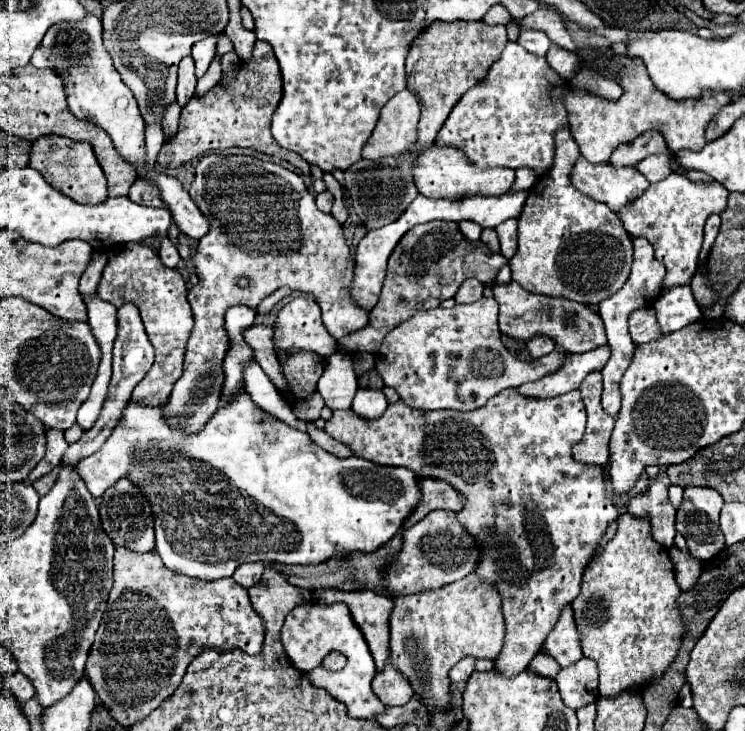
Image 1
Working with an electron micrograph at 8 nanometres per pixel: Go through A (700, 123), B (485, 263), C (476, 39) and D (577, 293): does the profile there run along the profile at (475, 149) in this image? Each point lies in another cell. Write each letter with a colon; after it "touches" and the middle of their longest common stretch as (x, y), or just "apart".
A: touches (565, 106)
B: apart
C: touches (469, 88)
D: touches (554, 150)

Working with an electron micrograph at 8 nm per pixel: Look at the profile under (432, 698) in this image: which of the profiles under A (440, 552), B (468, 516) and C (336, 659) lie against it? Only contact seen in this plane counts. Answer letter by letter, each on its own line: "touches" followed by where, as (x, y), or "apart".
A: touches (432, 588)
B: touches (500, 609)
C: apart

